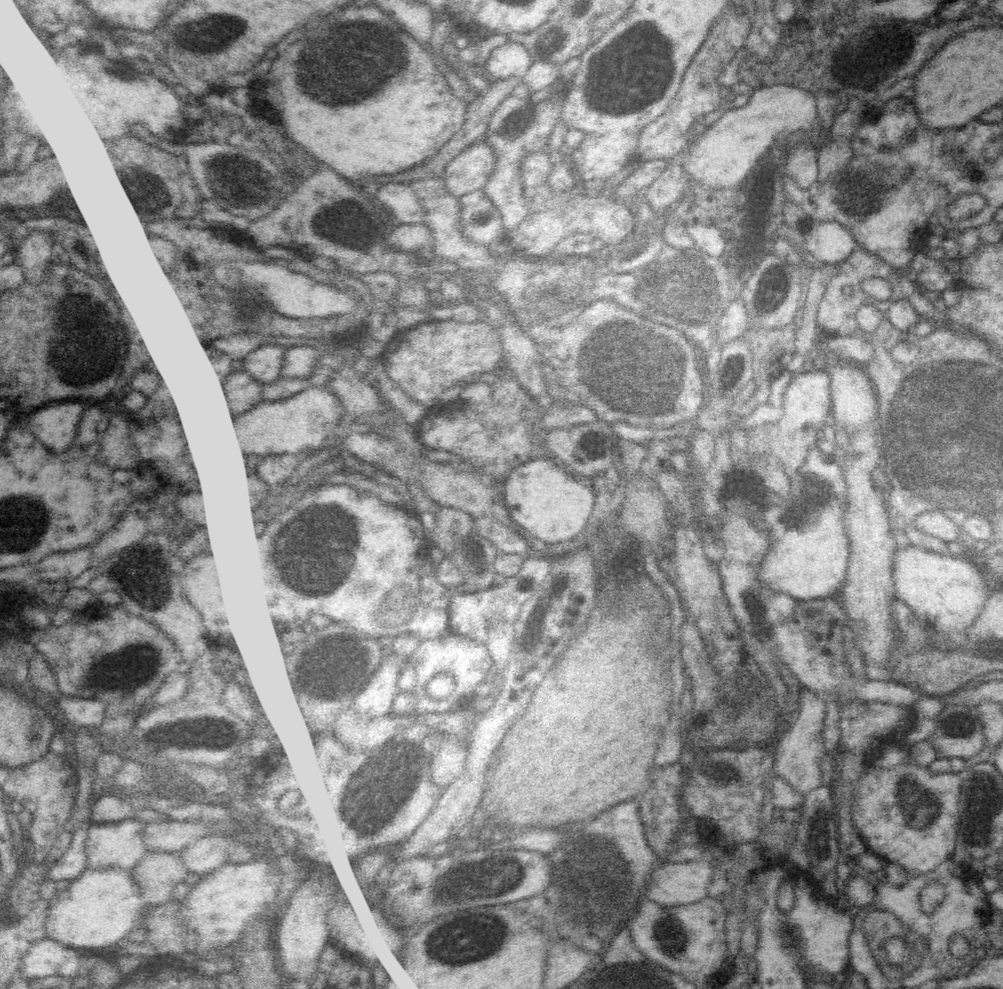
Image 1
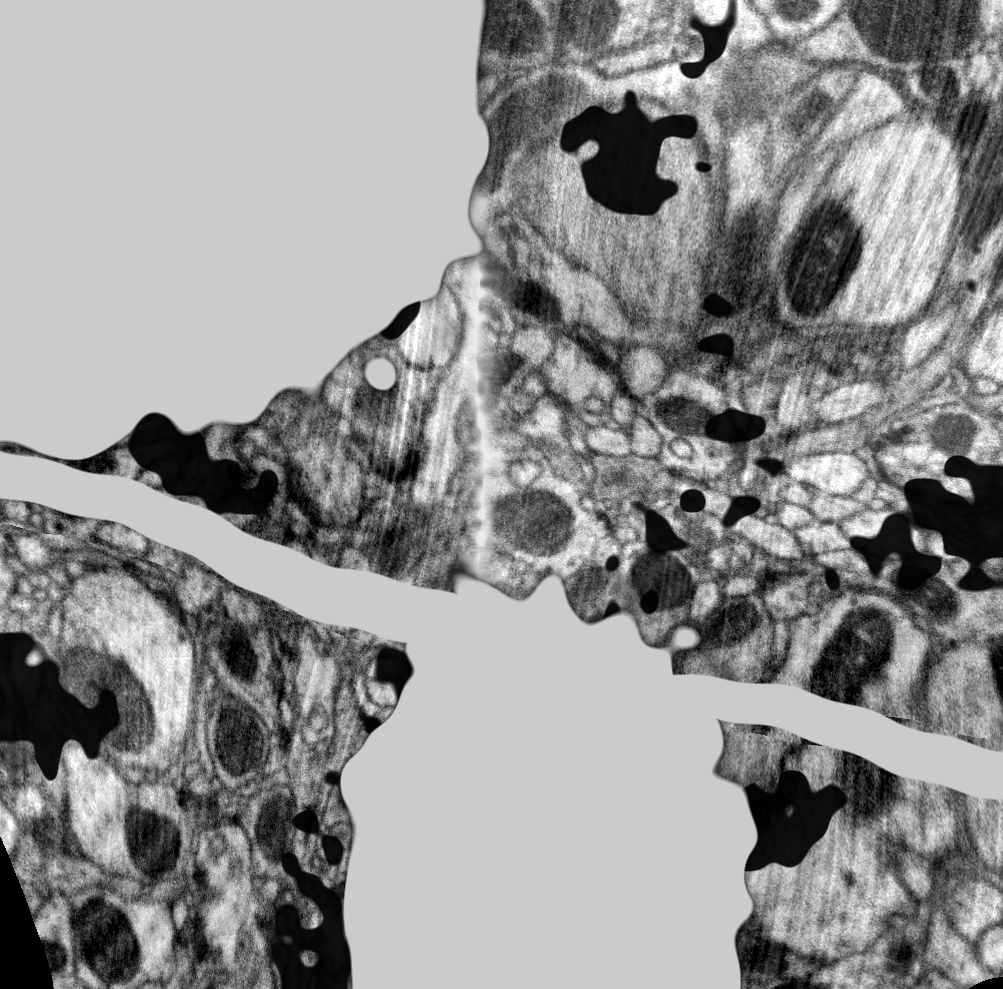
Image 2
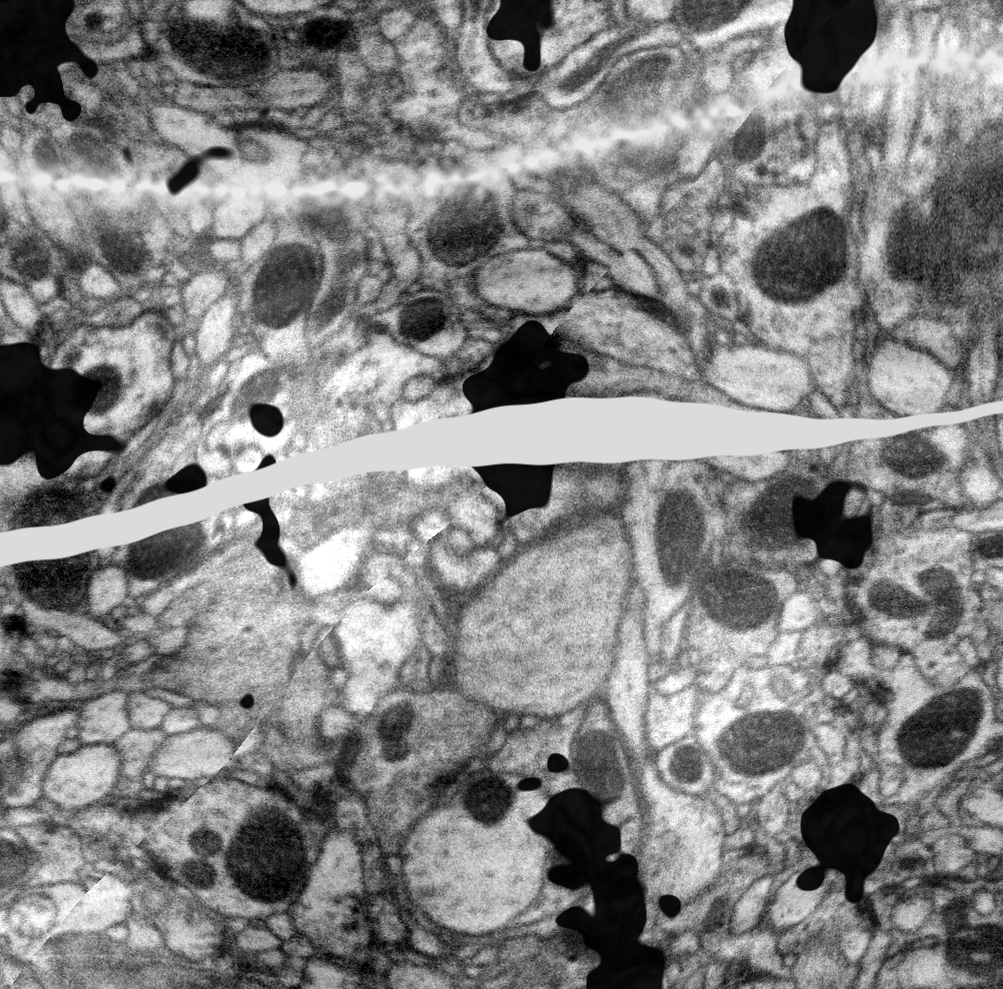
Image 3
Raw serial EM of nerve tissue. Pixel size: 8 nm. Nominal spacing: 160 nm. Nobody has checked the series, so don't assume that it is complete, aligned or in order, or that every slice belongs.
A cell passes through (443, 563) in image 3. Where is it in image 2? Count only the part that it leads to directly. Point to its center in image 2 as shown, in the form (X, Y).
(642, 370)

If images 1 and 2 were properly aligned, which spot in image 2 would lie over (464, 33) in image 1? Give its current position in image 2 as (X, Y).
(28, 590)

